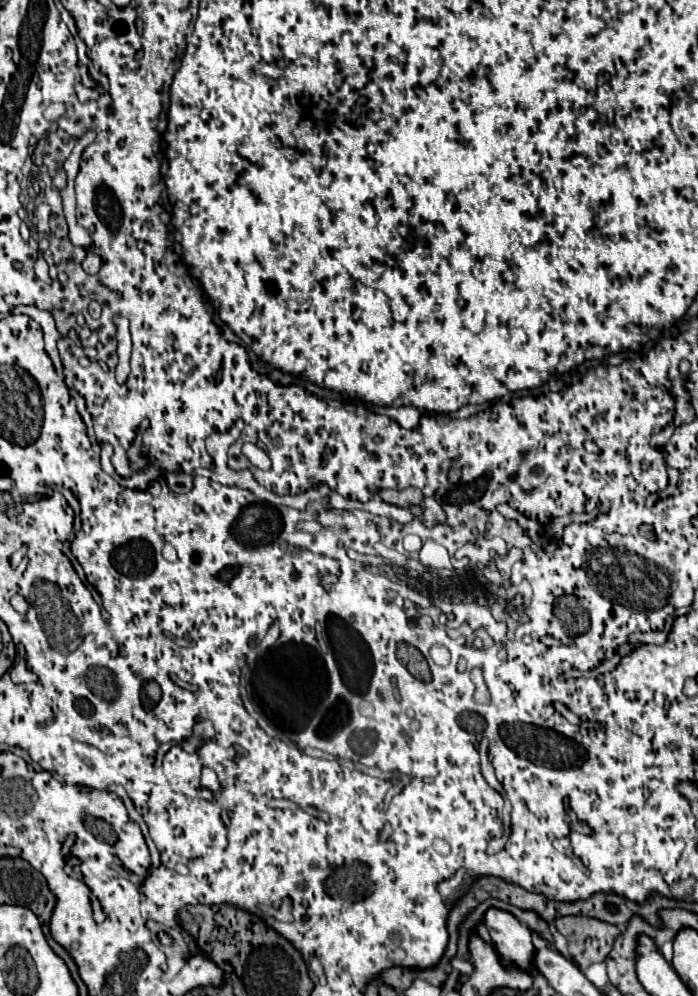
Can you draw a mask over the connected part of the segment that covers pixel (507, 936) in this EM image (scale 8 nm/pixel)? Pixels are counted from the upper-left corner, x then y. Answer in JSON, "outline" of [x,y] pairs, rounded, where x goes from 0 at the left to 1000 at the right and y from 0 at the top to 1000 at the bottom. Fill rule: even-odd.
{"outline":[[[702,911],[693,917],[693,927],[699,931],[699,937],[705,941],[705,947],[711,955],[719,959],[719,965],[725,969],[742,969],[751,975],[765,975],[762,961],[765,961],[765,949],[759,941],[759,933],[748,931],[742,923],[728,915],[713,915]]]}

